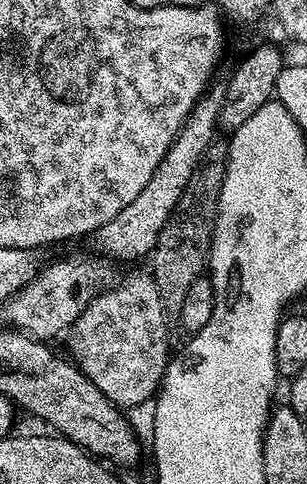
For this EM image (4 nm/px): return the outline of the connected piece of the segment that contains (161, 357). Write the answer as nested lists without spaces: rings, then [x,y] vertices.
[[[150,270],[131,271],[123,280],[121,279],[100,291],[98,297],[80,313],[77,321],[71,324],[66,339],[68,338],[67,347],[71,350],[70,358],[79,372],[89,377],[89,381],[93,381],[97,389],[101,389],[101,393],[110,403],[120,409],[128,409],[140,405],[141,401],[146,399],[154,399],[159,384],[163,382],[163,374],[169,358],[169,350],[167,351],[169,316]]]

